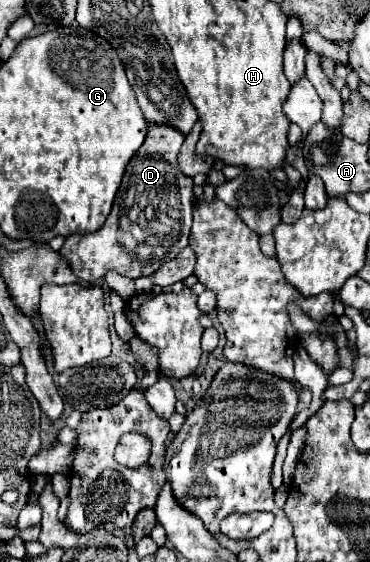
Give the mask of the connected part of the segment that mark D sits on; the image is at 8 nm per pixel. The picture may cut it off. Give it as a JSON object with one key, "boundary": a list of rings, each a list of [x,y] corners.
{"boundary":[[[148,126],[144,144],[126,166],[114,208],[104,226],[92,234],[68,236],[62,246],[62,256],[80,280],[96,284],[110,270],[128,278],[146,276],[158,270],[164,262],[176,258],[180,250],[188,246],[194,208],[194,182],[178,170],[178,150],[182,142],[184,134],[172,126]]]}

